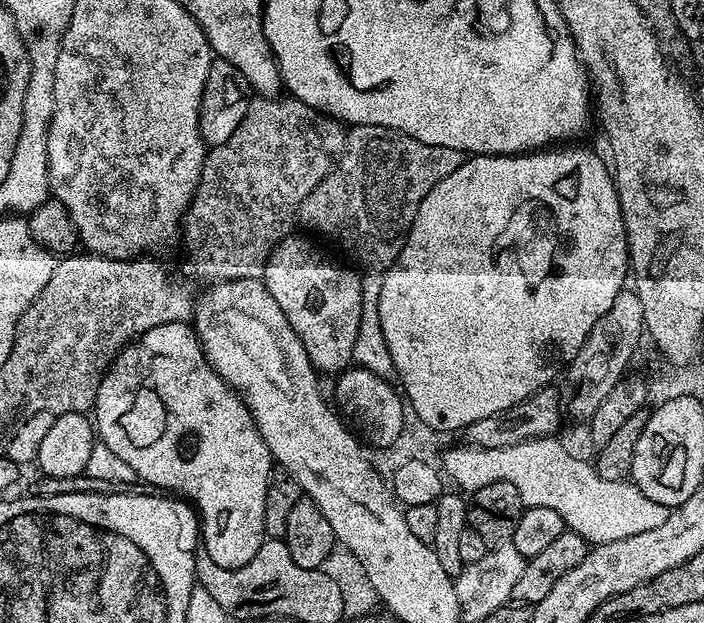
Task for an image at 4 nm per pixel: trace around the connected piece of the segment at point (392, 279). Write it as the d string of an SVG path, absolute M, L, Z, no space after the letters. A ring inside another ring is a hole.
M552 146L547 150L515 156L472 156L465 159L454 174L442 178L442 182L422 198L422 206L418 206L418 214L414 214L412 229L408 231L395 264L383 273L378 318L382 318L382 335L390 349L390 358L394 358L396 380L419 417L434 431L449 434L459 428L460 431L466 430L474 422L482 422L482 418L510 410L541 388L549 387L552 379L559 372L561 375L578 350L582 350L590 330L594 330L594 322L598 322L598 318L610 310L614 298L625 291L624 279L627 281L630 276L628 231L622 218L616 181L605 157L603 160L588 148L572 147L576 146Z

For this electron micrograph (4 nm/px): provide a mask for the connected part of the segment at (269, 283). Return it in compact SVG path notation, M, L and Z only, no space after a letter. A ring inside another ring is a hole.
M293 234L287 236L270 254L264 267L262 277L266 290L282 306L282 314L286 314L286 322L294 326L294 334L306 346L306 354L310 358L312 367L317 373L333 372L339 374L352 364L354 354L354 338L358 338L358 322L362 322L362 286L364 285L361 273L355 267L339 268L331 264L310 241L307 235Z

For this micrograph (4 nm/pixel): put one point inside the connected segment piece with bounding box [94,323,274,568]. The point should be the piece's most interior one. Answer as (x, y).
(161, 407)

